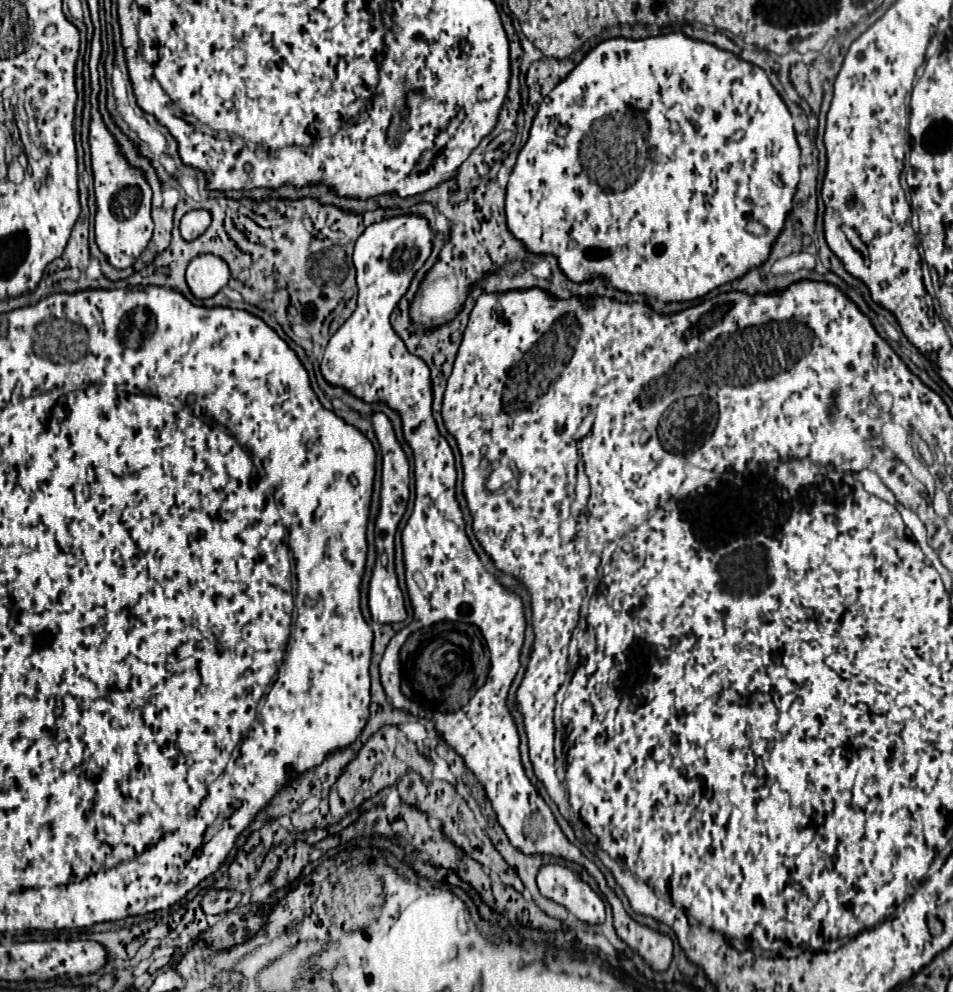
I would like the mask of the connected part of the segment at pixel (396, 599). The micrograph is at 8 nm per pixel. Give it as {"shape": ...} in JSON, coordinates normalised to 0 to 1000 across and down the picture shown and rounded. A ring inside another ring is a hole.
{"shape":[[[399,544],[397,565],[386,595],[388,619],[399,629],[413,629],[426,625],[424,599],[418,591],[413,573],[413,552],[409,548],[409,544]]]}

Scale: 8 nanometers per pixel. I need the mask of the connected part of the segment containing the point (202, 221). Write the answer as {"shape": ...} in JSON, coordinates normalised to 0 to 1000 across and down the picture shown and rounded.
{"shape":[[[201,212],[201,214],[195,214],[191,224],[189,224],[189,238],[193,242],[204,242],[208,238],[214,236],[214,232],[218,230],[220,226],[220,216],[216,212]]]}

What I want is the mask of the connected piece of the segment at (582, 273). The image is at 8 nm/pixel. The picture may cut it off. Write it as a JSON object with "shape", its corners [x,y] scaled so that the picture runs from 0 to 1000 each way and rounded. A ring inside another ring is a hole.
{"shape":[[[705,32],[699,36],[688,38],[676,38],[676,40],[661,40],[661,38],[642,38],[632,44],[627,44],[623,50],[615,54],[615,58],[569,101],[562,121],[558,123],[556,135],[552,145],[548,147],[544,161],[539,165],[539,171],[535,175],[533,188],[531,188],[531,226],[533,234],[541,238],[558,256],[579,256],[586,260],[586,268],[590,276],[611,286],[621,280],[634,280],[642,292],[659,294],[659,296],[680,296],[695,304],[722,304],[741,298],[753,288],[760,288],[776,278],[781,274],[787,274],[789,270],[802,266],[808,258],[808,252],[812,244],[816,242],[818,234],[823,232],[823,224],[827,214],[831,212],[831,198],[835,196],[835,188],[839,181],[839,147],[835,143],[833,133],[833,121],[818,99],[818,95],[808,85],[804,73],[776,56],[756,50],[749,44],[728,40],[718,36],[716,32]],[[772,133],[779,133],[776,141],[770,141],[768,137]],[[617,135],[621,143],[655,143],[655,147],[636,149],[634,155],[634,175],[636,177],[636,192],[632,192],[625,183],[621,183],[611,165],[602,165],[602,153],[607,151],[607,163],[609,163],[609,143]],[[812,175],[818,179],[818,183],[812,181]],[[791,222],[806,230],[806,236],[802,238],[789,238],[783,232],[783,226]]]}

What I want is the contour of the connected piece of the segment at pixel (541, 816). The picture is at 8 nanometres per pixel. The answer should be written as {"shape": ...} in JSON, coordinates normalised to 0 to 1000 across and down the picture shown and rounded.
{"shape":[[[441,218],[409,220],[399,226],[390,226],[376,240],[371,250],[371,268],[376,274],[376,306],[369,319],[355,331],[346,341],[336,375],[346,389],[361,391],[369,399],[392,407],[405,407],[416,413],[422,421],[422,438],[434,456],[434,482],[437,503],[434,512],[424,536],[424,567],[426,567],[426,589],[437,621],[428,631],[413,639],[399,667],[399,688],[407,708],[413,714],[437,720],[437,710],[420,698],[420,663],[418,657],[424,645],[449,629],[462,625],[489,627],[504,633],[514,655],[514,677],[506,694],[493,704],[489,712],[476,720],[451,720],[458,738],[464,746],[485,762],[489,774],[497,780],[502,790],[506,790],[510,804],[520,819],[523,831],[531,839],[535,851],[550,861],[577,861],[609,871],[627,891],[630,899],[642,913],[644,935],[648,946],[659,952],[667,962],[682,972],[686,980],[699,978],[705,968],[705,948],[695,944],[678,933],[665,929],[653,915],[648,903],[636,893],[632,879],[621,867],[617,867],[598,847],[590,841],[579,817],[573,813],[565,796],[558,792],[550,780],[546,758],[544,758],[544,738],[539,726],[531,714],[533,694],[546,673],[546,653],[550,647],[550,617],[548,605],[527,593],[518,581],[510,577],[499,556],[493,550],[493,544],[487,536],[487,524],[476,500],[478,494],[478,472],[476,458],[470,446],[462,440],[455,419],[453,419],[453,381],[447,365],[430,357],[420,343],[420,339],[409,329],[409,317],[416,310],[418,302],[426,296],[430,282],[437,272],[447,264],[453,250],[453,232],[449,224]]]}

